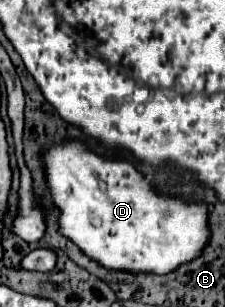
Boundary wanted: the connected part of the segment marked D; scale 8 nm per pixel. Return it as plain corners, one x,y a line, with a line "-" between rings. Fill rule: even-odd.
61,143
45,153
45,177
61,211
61,233
103,267
163,275
199,257
209,239
207,209
157,195
131,161
99,157
83,143

